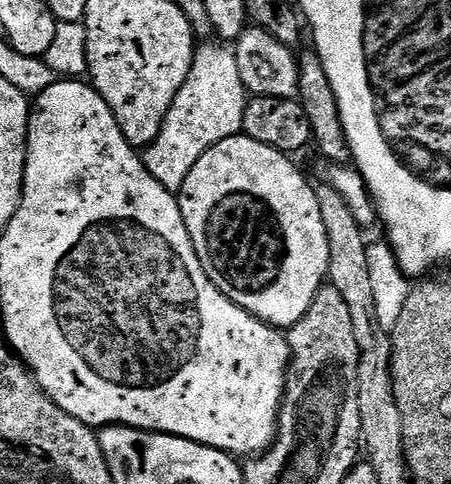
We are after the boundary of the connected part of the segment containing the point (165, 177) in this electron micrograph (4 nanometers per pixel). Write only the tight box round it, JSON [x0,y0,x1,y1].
[143,43,247,193]

